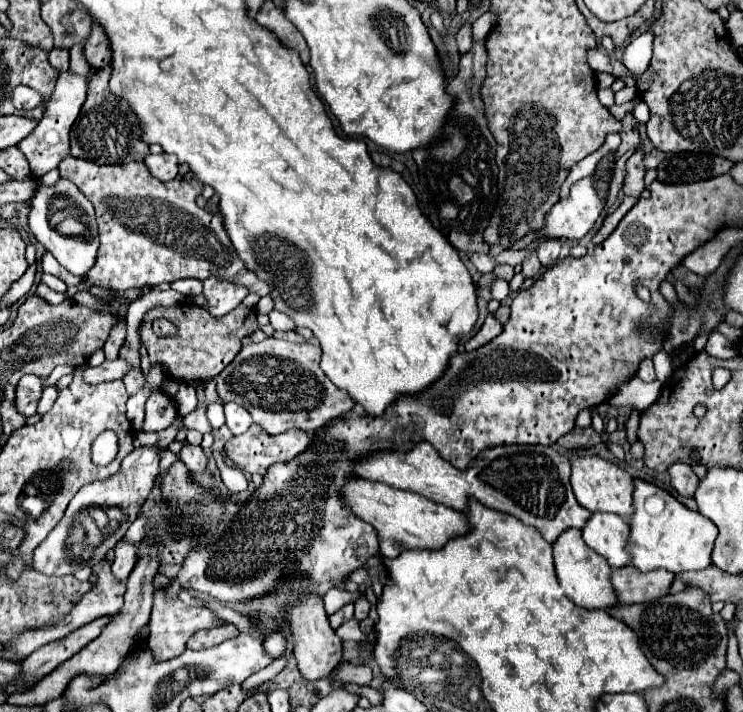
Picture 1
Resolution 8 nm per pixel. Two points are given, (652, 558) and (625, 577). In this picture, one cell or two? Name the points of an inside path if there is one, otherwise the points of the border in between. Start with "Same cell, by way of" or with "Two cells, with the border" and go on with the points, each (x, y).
Two cells, with the border (632, 564), (643, 573), (653, 572), (657, 569), (664, 569), (670, 571), (671, 573), (674, 573), (677, 576)

